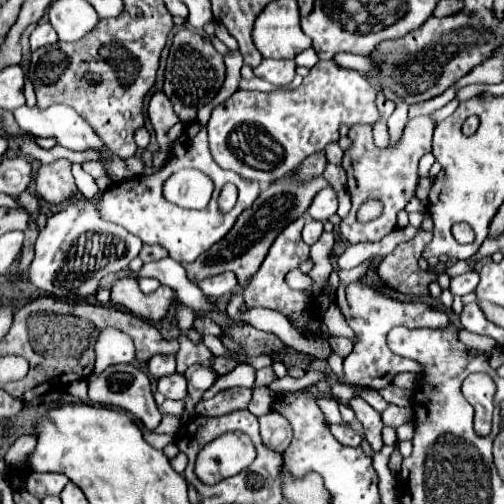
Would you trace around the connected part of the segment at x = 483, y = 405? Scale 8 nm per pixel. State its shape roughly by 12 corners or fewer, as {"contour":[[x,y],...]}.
{"contour":[[471,374],[463,396],[475,408],[477,436],[491,432],[495,382]]}

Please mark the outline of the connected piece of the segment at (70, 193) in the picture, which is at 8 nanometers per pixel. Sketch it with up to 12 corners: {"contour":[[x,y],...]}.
{"contour":[[71,162],[35,172],[35,192],[53,206],[77,196]]}

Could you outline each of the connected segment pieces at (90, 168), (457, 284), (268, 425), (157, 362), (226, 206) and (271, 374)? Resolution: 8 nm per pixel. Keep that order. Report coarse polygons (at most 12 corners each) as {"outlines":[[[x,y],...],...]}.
{"outlines":[[[97,161],[84,162],[82,168],[94,179],[109,177],[106,168]],[[475,270],[451,280],[451,292],[465,296],[479,284]],[[277,412],[259,420],[263,444],[283,454],[293,438],[289,420]],[[153,356],[147,372],[155,378],[175,374],[175,356]],[[225,184],[218,197],[221,212],[235,206],[235,186]],[[273,368],[256,371],[253,388],[269,386],[275,380]]]}

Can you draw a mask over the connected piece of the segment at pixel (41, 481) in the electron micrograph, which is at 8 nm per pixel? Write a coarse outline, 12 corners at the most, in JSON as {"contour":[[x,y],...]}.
{"contour":[[31,472],[27,490],[41,500],[59,494],[69,478],[57,472]]}

